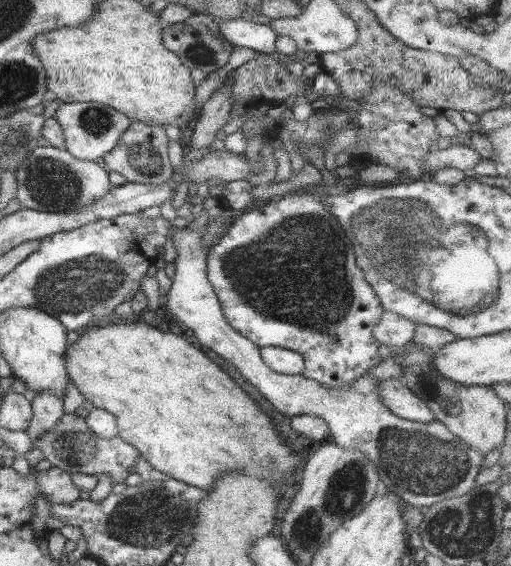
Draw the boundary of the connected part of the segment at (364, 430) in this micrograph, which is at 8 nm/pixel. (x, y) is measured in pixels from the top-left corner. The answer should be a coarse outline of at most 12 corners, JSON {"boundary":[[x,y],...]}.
{"boundary":[[171,228],[168,313],[287,417],[316,415],[415,508],[469,496],[486,454],[401,419],[362,376],[272,371],[226,321],[202,229]]}

